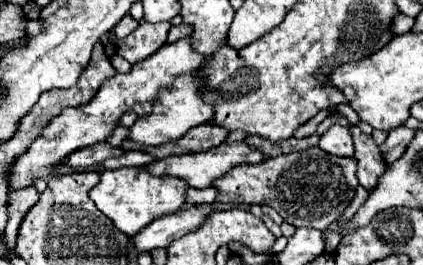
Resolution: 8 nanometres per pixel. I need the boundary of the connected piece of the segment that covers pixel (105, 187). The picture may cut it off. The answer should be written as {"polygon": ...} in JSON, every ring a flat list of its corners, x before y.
{"polygon":[[122,167,116,171,102,171,100,183,90,191,90,199,96,207,114,221,114,225,126,235,134,237,140,229,158,217,176,213,182,209,186,199,188,183,172,175,152,175,144,167]]}

